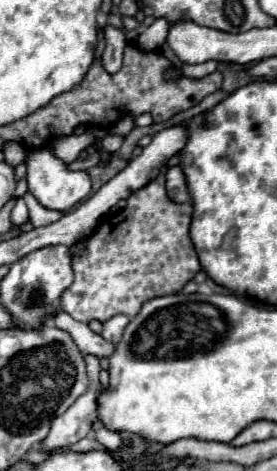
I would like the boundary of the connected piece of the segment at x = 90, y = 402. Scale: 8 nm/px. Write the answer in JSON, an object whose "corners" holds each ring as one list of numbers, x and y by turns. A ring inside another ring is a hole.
{"corners":[[87,389,63,415,59,415,45,441,41,443,43,449,59,449,69,447,83,439,91,425,97,421,97,391]]}

